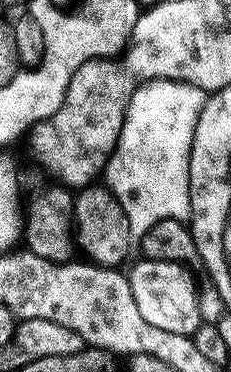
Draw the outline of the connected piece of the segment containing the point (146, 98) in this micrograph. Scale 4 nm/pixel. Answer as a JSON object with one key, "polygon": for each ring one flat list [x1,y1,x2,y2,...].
{"polygon":[[151,79,134,88,126,110,126,120,118,144,104,168,105,186,120,201,134,233,145,233,152,225,165,219,189,220,190,217,190,150,196,125,202,117,202,106,208,98,191,83,177,83,174,79]]}

